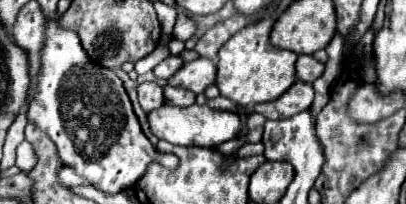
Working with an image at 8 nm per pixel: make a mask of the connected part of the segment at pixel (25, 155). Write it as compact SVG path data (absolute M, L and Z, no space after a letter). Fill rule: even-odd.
M22 142L18 146L18 156L16 156L16 166L22 168L22 172L28 172L32 166L36 164L36 156L34 156L34 150L28 142Z

